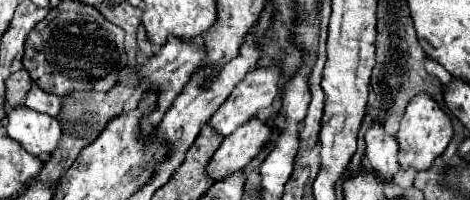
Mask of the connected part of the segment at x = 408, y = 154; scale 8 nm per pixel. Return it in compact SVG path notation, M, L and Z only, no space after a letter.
M418 93L412 97L412 101L406 107L406 113L400 121L400 129L396 133L396 139L400 143L400 155L398 161L402 165L402 169L406 167L414 167L418 171L422 169L430 169L432 161L444 153L444 149L448 147L450 139L454 135L454 127L450 121L450 115L434 101L432 95L428 93Z

